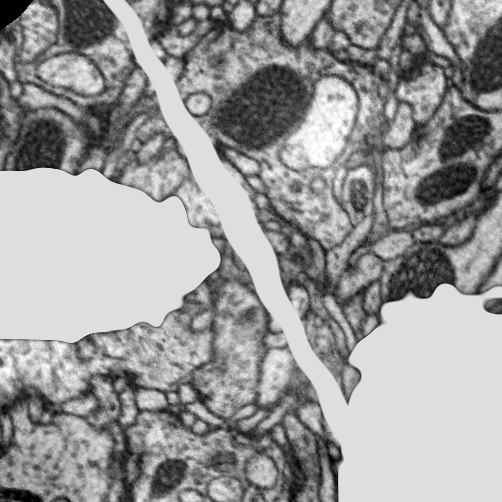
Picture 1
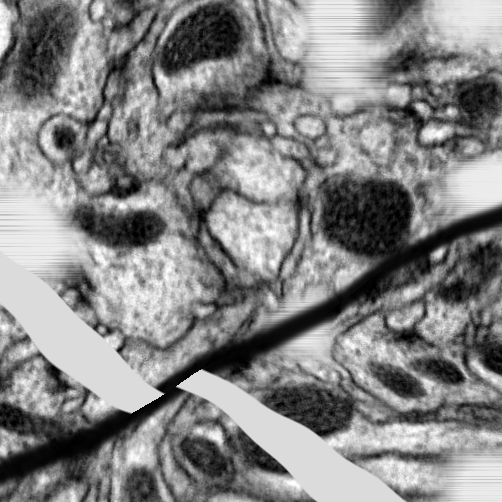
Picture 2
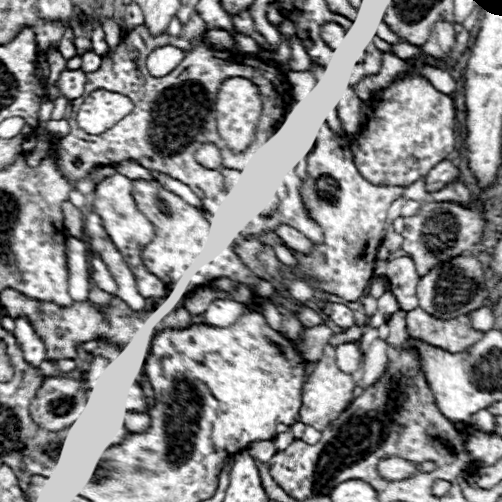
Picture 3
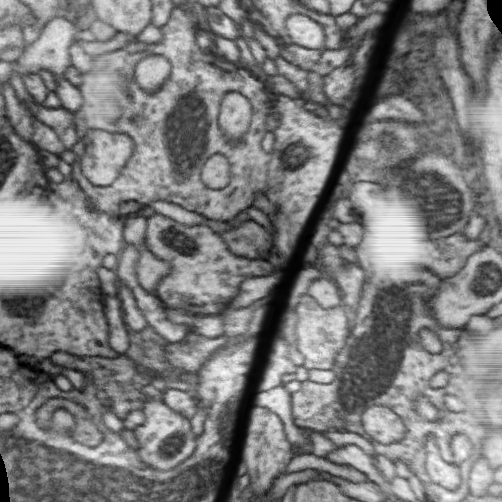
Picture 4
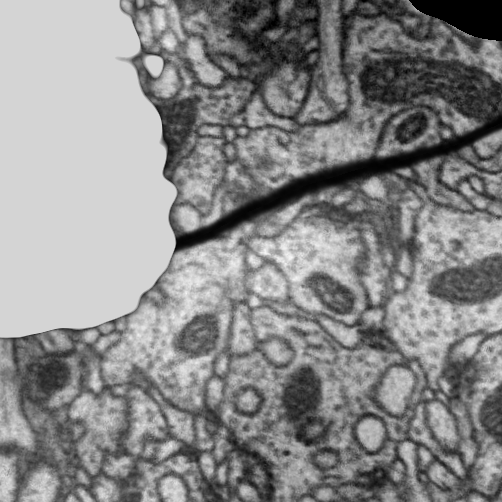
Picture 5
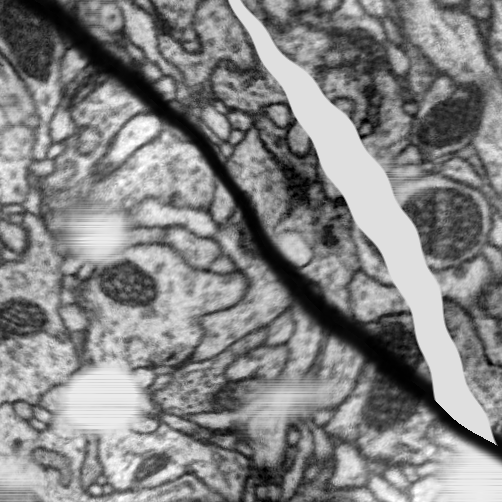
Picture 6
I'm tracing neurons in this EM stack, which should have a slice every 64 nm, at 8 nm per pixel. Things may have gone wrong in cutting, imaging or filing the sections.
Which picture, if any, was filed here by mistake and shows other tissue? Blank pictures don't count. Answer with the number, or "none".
none

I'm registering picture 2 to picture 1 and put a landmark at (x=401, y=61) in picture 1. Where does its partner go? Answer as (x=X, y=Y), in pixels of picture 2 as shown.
(x=451, y=274)

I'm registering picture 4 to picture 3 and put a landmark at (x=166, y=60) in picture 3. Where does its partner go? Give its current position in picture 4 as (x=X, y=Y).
(x=157, y=77)

